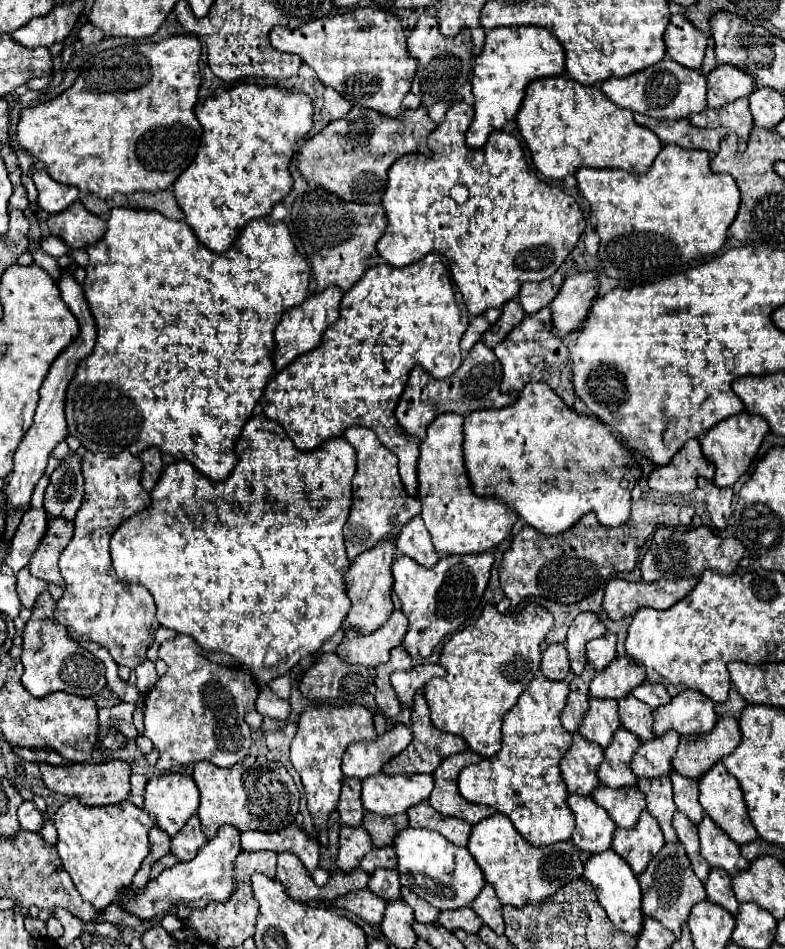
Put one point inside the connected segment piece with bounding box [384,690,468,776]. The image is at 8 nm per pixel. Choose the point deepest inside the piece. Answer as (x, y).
(430, 746)

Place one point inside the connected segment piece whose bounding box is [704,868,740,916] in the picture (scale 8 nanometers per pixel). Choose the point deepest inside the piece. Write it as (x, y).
(719, 886)

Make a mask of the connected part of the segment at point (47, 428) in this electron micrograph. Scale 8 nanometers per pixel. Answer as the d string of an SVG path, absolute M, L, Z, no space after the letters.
M62 274L60 278L60 292L62 292L62 300L68 304L68 308L72 310L72 314L76 316L78 324L80 324L80 334L78 338L52 362L50 366L50 372L40 388L40 402L38 402L38 408L36 408L36 416L34 416L34 424L32 428L26 432L26 436L22 438L16 454L14 454L14 470L10 472L10 476L4 478L4 488L2 492L6 494L6 512L14 512L14 510L28 510L30 508L30 496L32 496L32 490L36 486L36 482L40 480L46 464L48 464L48 456L52 452L52 448L64 440L64 436L68 434L66 432L66 418L64 418L64 392L66 392L66 386L70 384L72 376L74 376L74 370L76 370L76 364L78 360L86 358L92 348L94 348L94 342L96 342L96 326L94 326L94 318L88 310L88 304L86 304L86 298L84 298L84 292L82 292L82 286L74 282L74 278L70 274Z

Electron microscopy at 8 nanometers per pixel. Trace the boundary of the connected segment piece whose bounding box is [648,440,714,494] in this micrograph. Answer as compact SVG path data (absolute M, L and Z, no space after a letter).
M690 440L674 454L674 458L666 466L654 466L648 474L648 486L658 492L678 494L678 492L692 492L696 488L698 476L706 480L714 478L714 464L706 460L702 454L700 442Z

